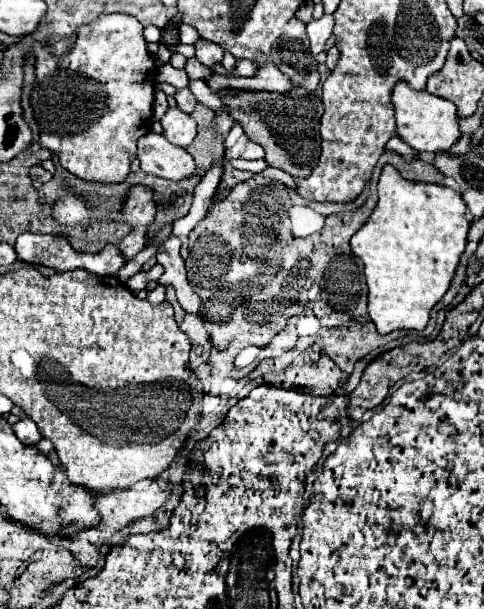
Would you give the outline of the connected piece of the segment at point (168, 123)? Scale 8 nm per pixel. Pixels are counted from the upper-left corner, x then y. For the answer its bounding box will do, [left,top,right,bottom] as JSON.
[160,107,196,147]

